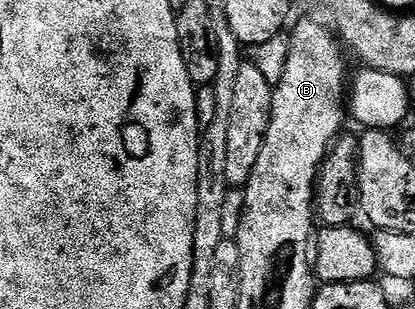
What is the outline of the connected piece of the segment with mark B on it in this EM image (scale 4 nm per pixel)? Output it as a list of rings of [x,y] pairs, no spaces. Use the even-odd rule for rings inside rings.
[[[300,22],[296,27],[293,25],[291,27],[292,34],[290,33],[290,37],[288,38],[288,59],[286,60],[286,68],[282,72],[282,76],[280,77],[280,81],[275,83],[273,92],[272,92],[272,115],[268,119],[268,131],[266,132],[266,136],[264,137],[264,143],[262,144],[262,152],[258,152],[258,164],[254,164],[254,172],[250,172],[250,180],[248,181],[247,186],[243,187],[242,194],[244,194],[244,211],[240,214],[240,231],[237,234],[234,234],[234,240],[237,244],[240,245],[240,270],[256,270],[256,266],[260,266],[260,270],[264,270],[264,266],[272,266],[272,262],[268,262],[268,258],[272,258],[272,254],[278,254],[282,250],[289,249],[291,247],[291,243],[294,240],[298,240],[300,242],[311,241],[314,236],[314,230],[312,234],[312,220],[314,222],[314,187],[317,185],[317,175],[320,172],[321,166],[324,163],[325,158],[328,157],[330,144],[336,141],[338,135],[341,133],[342,127],[340,125],[343,124],[344,118],[346,122],[346,114],[344,114],[340,109],[345,109],[346,106],[346,78],[344,82],[344,54],[345,51],[342,49],[341,43],[338,41],[337,35],[333,33],[331,29],[328,30],[323,26],[320,22]]]

